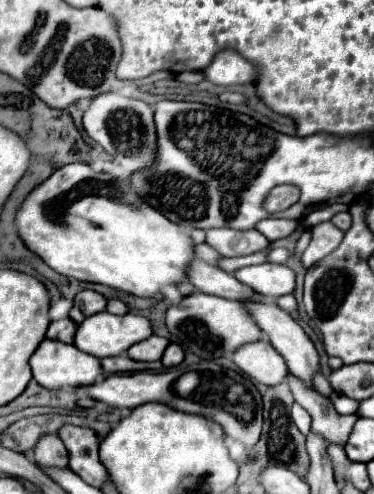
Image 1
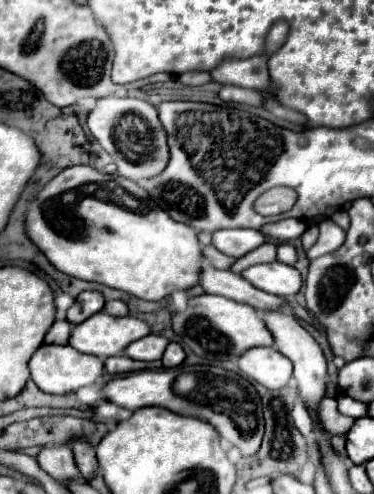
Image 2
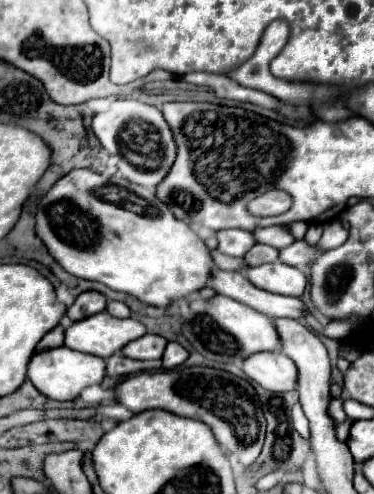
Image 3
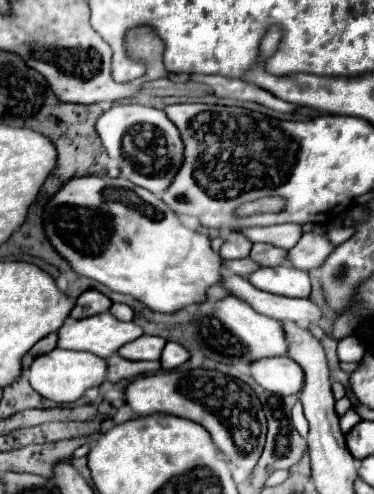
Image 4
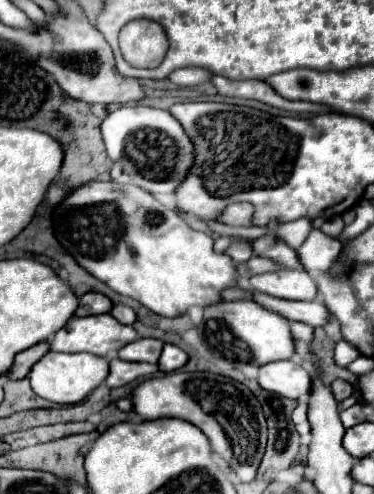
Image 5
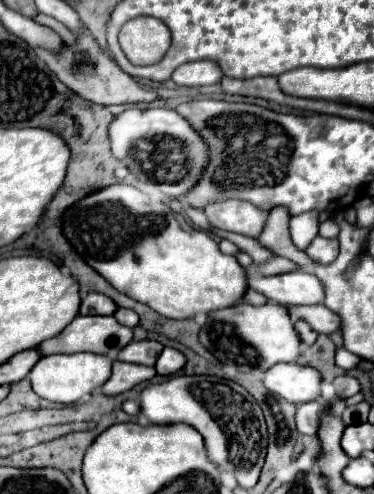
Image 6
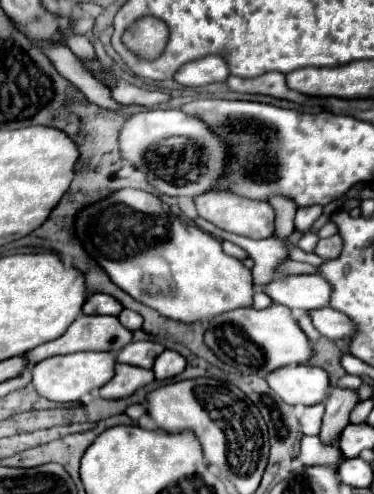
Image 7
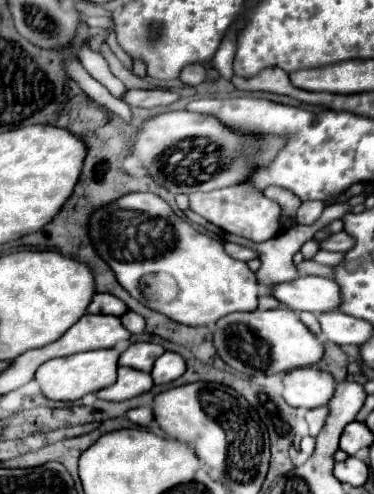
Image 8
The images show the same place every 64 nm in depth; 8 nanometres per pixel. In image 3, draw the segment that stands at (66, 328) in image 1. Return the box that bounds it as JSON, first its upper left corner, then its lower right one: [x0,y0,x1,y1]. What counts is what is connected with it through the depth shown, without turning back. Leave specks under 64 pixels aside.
[36,326,64,352]

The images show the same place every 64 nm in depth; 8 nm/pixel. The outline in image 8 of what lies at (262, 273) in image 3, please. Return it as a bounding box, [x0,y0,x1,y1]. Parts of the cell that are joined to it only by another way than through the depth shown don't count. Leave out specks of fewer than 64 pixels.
[274,276,340,314]

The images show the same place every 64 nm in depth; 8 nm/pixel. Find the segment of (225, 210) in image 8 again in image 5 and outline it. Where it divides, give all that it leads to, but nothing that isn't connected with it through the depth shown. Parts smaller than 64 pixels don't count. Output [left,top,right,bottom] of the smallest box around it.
[216,202,254,226]

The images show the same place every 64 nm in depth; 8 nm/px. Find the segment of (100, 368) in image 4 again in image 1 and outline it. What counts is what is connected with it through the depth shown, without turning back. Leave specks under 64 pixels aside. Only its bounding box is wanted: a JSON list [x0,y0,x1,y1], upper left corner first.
[30,340,102,388]

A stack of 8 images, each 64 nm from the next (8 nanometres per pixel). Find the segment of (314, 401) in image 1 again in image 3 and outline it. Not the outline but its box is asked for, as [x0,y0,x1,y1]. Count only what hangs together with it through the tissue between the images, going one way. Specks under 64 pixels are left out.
[328,398,348,424]

